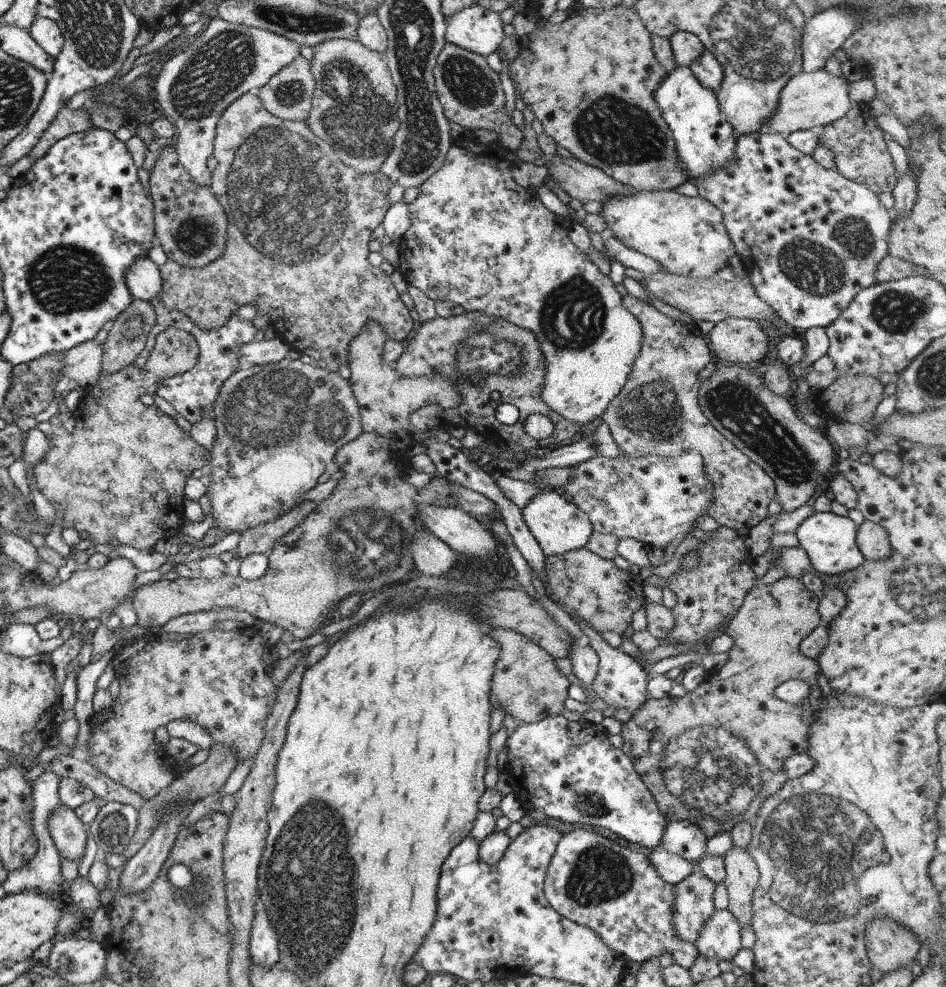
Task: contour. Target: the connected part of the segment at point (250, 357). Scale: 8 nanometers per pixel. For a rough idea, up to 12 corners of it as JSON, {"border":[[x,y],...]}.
{"border":[[279,337],[251,341],[239,351],[242,366],[275,364],[289,346]]}

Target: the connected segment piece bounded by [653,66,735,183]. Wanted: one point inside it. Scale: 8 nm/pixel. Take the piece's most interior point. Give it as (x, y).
(703, 140)

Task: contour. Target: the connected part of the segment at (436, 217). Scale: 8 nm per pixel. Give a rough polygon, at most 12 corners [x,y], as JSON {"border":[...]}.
{"border":[[451,141],[403,274],[531,331],[541,400],[599,418],[641,348],[507,160]]}

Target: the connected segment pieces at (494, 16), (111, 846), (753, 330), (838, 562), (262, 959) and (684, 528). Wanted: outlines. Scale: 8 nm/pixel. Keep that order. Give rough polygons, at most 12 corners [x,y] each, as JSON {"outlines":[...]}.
{"outlines":[[[480,4],[444,20],[445,43],[483,57],[504,38],[498,13]],[[106,801],[87,828],[99,853],[121,854],[137,807]],[[727,317],[707,333],[715,361],[746,366],[768,356],[762,322]],[[815,512],[795,529],[817,574],[865,561],[848,518]],[[258,907],[248,942],[250,966],[279,962],[275,930]],[[697,452],[593,457],[561,491],[663,548],[710,506]]]}

